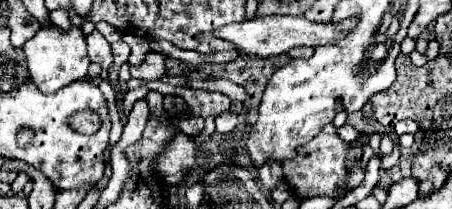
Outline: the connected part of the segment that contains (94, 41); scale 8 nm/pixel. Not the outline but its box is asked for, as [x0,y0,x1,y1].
[87,30,113,70]

